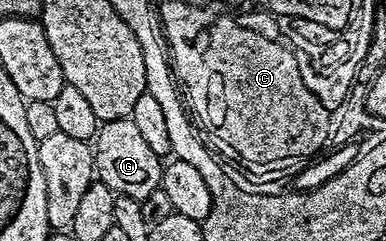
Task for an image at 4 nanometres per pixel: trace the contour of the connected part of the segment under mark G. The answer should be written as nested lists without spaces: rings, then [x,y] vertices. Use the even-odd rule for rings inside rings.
[[[131,117],[100,124],[95,136],[95,175],[113,190],[114,196],[146,199],[153,190],[160,188],[162,170],[162,156],[151,153],[151,148],[147,141],[143,141],[143,136]]]

